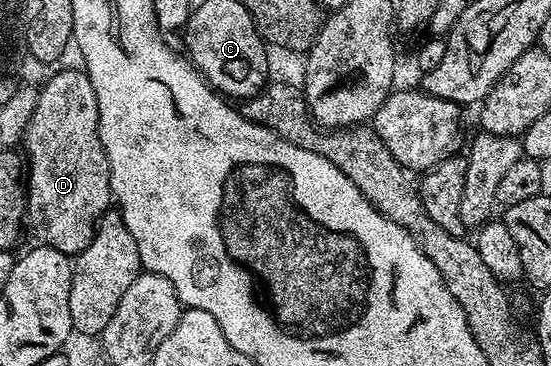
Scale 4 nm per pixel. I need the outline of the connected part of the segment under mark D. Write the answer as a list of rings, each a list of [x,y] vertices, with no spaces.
[[[85,70],[78,71],[58,71],[46,84],[41,84],[36,101],[36,109],[32,113],[32,121],[28,125],[24,136],[25,158],[28,160],[28,182],[26,189],[26,213],[25,222],[34,230],[34,235],[39,244],[47,247],[54,247],[58,251],[64,252],[67,257],[77,256],[89,245],[94,236],[94,228],[98,225],[98,218],[111,206],[112,196],[110,194],[110,170],[106,160],[106,150],[102,148],[102,142],[98,136],[98,106],[96,105],[96,89],[92,89],[92,81],[87,77]]]

